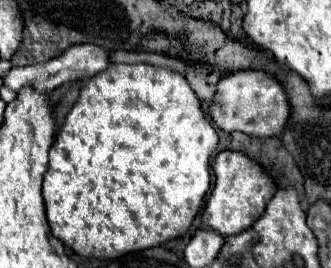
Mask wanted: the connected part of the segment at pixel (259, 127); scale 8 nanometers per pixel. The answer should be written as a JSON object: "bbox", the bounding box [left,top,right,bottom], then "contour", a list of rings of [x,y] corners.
{"bbox":[210,70,290,138],"contour":[[[238,70],[218,82],[216,100],[210,102],[210,114],[216,126],[226,132],[240,130],[250,136],[278,138],[290,120],[290,100],[286,88],[278,84],[272,74],[262,70]]]}

